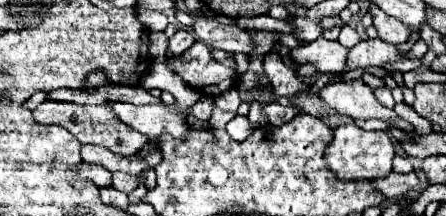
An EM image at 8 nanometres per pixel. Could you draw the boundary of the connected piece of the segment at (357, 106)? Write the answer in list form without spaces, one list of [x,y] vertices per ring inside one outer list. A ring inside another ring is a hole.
[[[362,79],[326,85],[320,91],[320,97],[326,105],[352,119],[362,119],[362,121],[380,119],[388,125],[396,125],[398,119],[394,109],[386,109],[378,103],[372,89]]]

